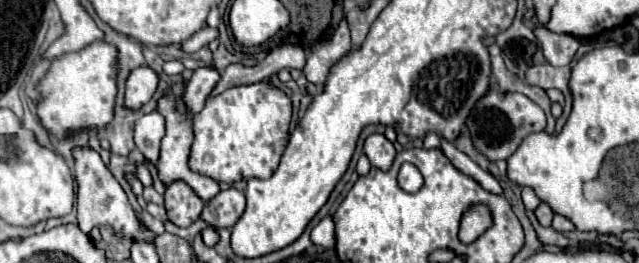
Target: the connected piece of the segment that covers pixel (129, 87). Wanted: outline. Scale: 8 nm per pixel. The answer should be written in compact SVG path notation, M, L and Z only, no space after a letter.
M144 65L144 67L136 67L130 71L128 79L126 79L126 91L124 91L124 107L128 111L138 111L142 105L146 105L156 89L158 89L158 73Z

